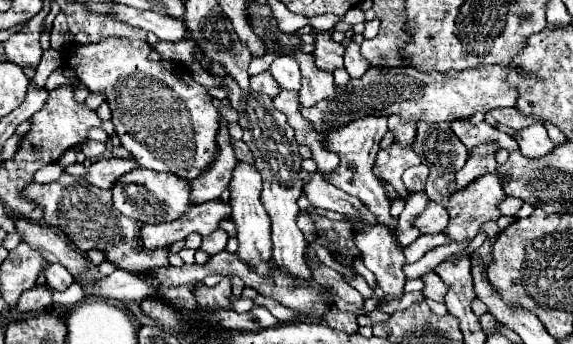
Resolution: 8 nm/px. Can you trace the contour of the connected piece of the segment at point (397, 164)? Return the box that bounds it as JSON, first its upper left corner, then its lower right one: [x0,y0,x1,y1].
[375,141,421,195]

